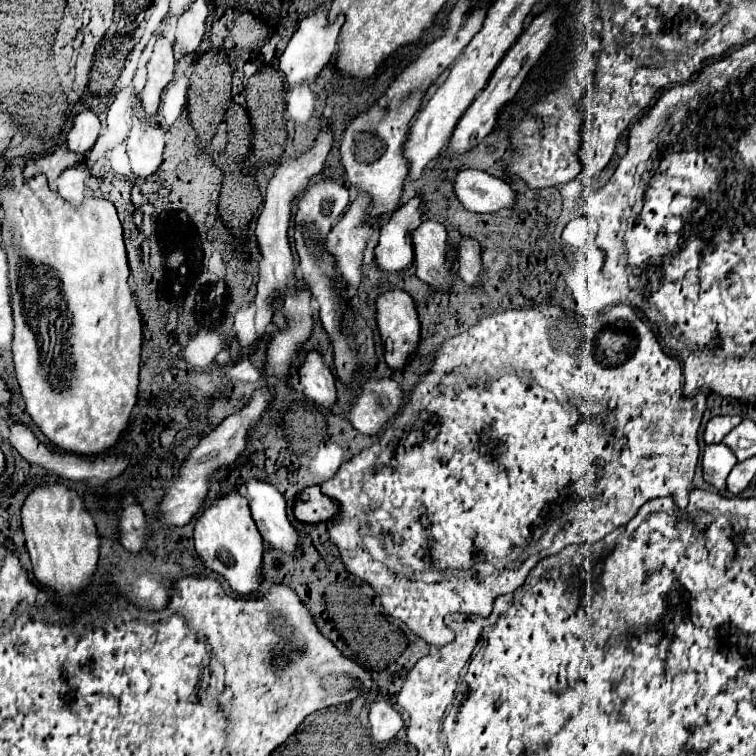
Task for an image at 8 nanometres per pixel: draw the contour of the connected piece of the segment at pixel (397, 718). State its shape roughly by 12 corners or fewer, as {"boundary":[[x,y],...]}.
{"boundary":[[387,701],[369,709],[375,741],[391,741],[403,727]]}

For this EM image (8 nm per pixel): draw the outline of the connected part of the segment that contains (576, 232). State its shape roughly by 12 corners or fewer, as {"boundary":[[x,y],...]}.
{"boundary":[[577,217],[563,229],[575,247],[595,269],[603,251],[595,245],[597,223]]}

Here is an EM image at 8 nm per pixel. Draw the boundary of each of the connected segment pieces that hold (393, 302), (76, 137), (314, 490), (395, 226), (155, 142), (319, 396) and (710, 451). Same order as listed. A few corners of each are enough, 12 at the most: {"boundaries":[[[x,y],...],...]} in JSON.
{"boundaries":[[[405,291],[375,301],[385,363],[401,369],[419,343],[419,317]],[[93,111],[79,113],[67,135],[69,149],[87,153],[101,123]],[[319,485],[295,497],[293,515],[301,523],[335,517],[335,501]],[[411,197],[379,235],[377,267],[385,273],[413,265],[411,229],[423,213]],[[131,121],[127,157],[145,179],[161,165],[165,131],[157,123]],[[319,351],[297,367],[303,393],[319,405],[335,403],[335,377]],[[707,445],[703,479],[719,493],[737,459],[727,445]]]}

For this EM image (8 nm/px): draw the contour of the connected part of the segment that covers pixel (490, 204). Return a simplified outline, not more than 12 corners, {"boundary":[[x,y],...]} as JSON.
{"boundary":[[477,169],[453,177],[457,201],[473,213],[515,205],[513,189]]}

